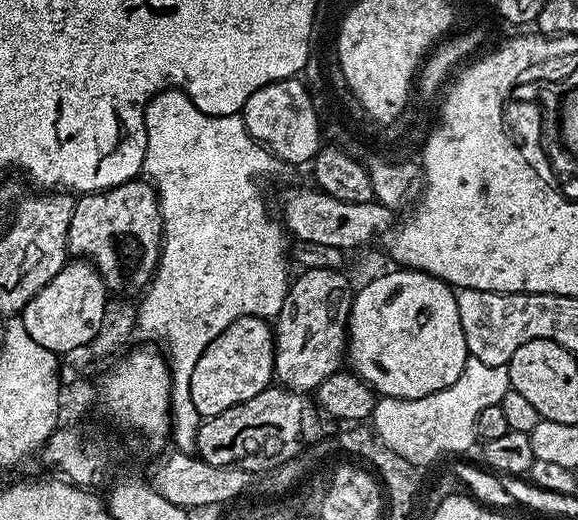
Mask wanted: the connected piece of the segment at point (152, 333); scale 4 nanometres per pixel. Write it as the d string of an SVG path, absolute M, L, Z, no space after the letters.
M172 89L160 91L158 95L154 95L148 101L143 116L147 130L147 144L143 150L142 174L159 193L159 208L163 218L163 250L159 252L159 266L155 268L155 277L142 296L142 298L144 297L143 304L138 304L137 307L137 331L139 335L141 333L147 339L160 339L163 342L164 348L162 347L162 350L165 352L165 358L171 369L171 429L169 435L172 440L175 438L174 446L178 450L191 453L195 451L195 442L201 422L197 409L193 409L193 397L189 397L189 377L193 377L193 368L196 367L201 353L205 353L207 346L221 333L225 333L225 329L229 329L229 325L233 325L233 321L246 315L271 321L279 314L289 286L289 274L287 275L289 235L284 224L278 218L271 219L271 211L267 208L267 199L263 196L263 187L259 184L266 175L274 173L277 160L266 147L255 142L255 138L247 132L242 114L210 115L209 113L201 113L201 109L197 109L197 105L193 105L193 101L186 93Z

